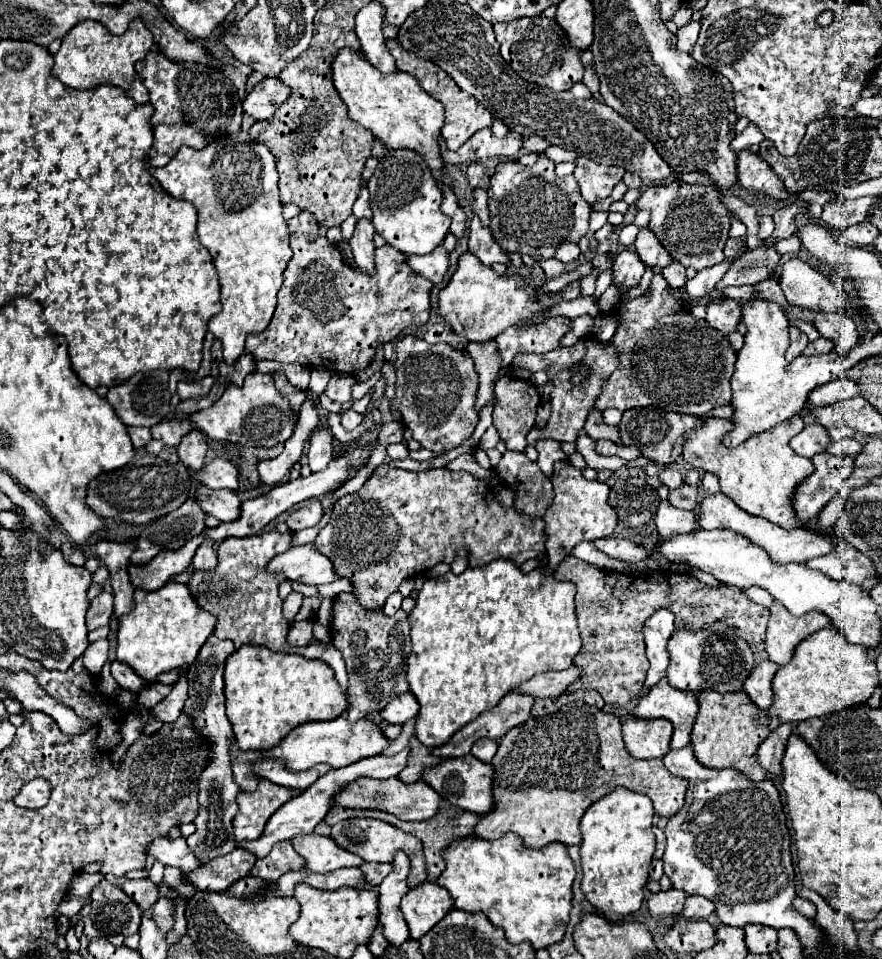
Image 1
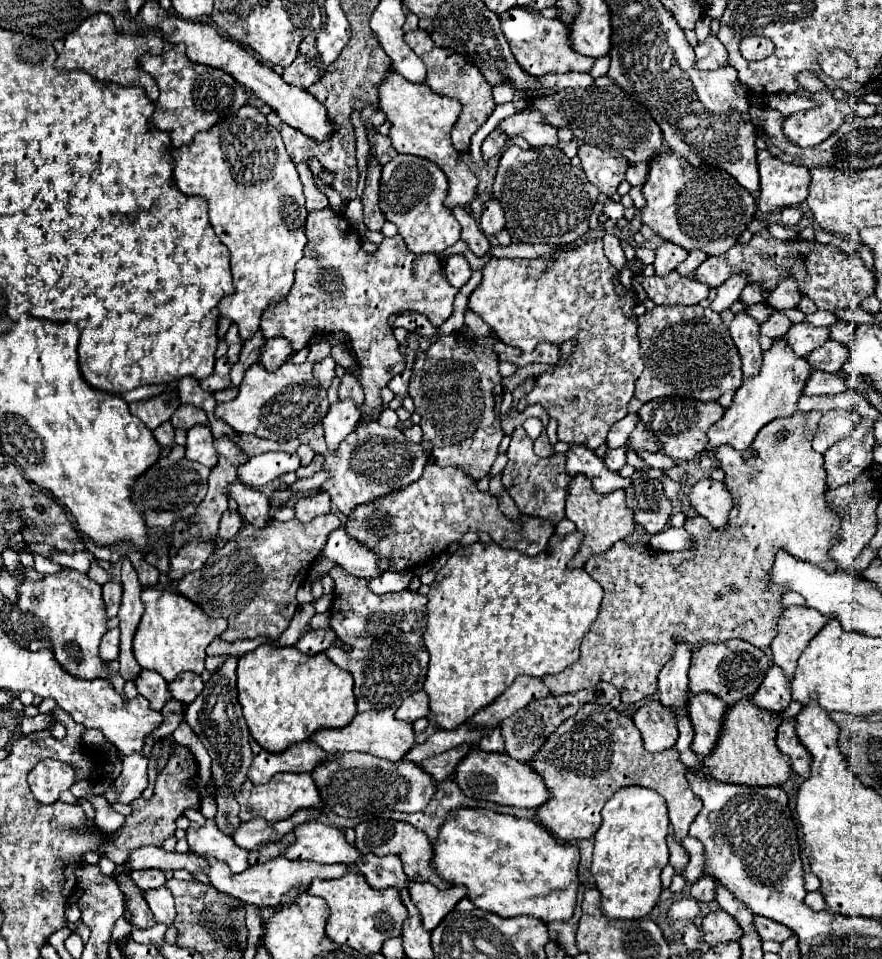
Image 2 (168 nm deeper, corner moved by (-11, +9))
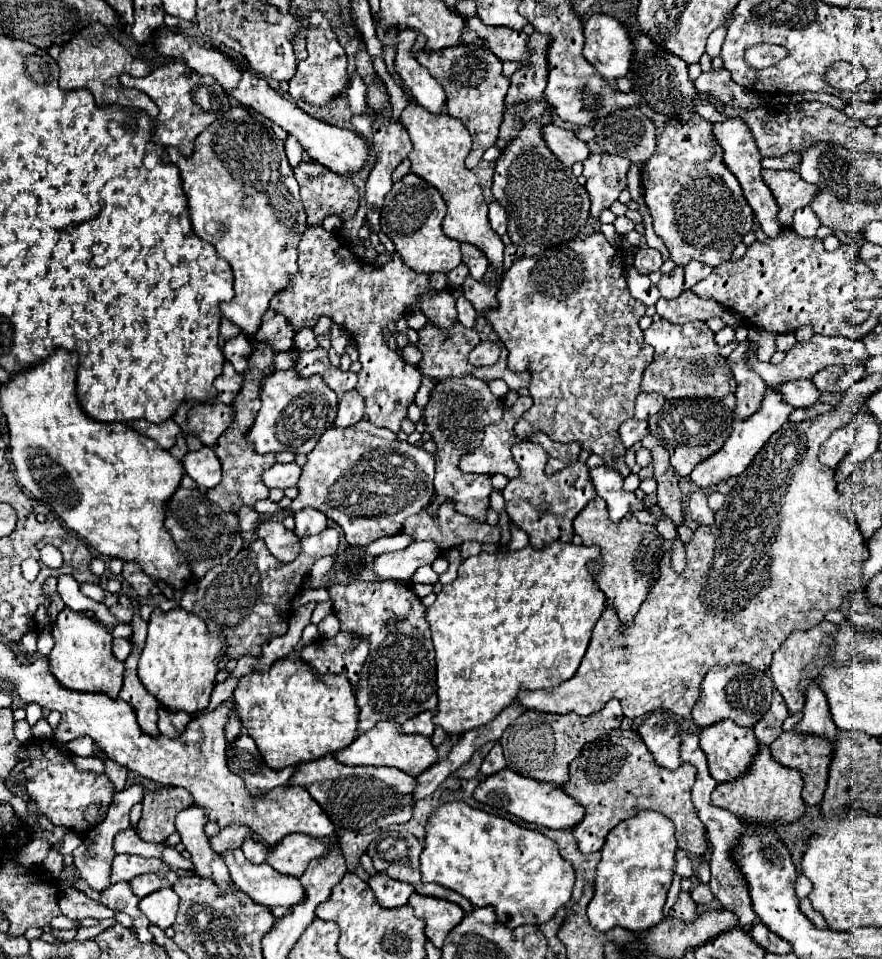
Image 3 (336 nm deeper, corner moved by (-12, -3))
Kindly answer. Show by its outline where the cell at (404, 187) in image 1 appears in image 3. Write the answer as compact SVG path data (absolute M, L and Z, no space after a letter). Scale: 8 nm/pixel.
M416 174L404 176L400 182L394 182L392 190L384 200L384 208L380 214L382 232L394 242L396 252L400 254L402 262L416 272L450 272L460 262L460 244L450 240L442 232L442 220L446 216L446 204L440 192L422 180Z

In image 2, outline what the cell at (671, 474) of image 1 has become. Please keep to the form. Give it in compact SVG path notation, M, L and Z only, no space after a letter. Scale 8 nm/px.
M641 450L641 452L637 452L651 468L659 468L659 470L667 470L667 468L673 468L677 462L673 460L673 458L669 458L669 456L665 456L665 454L661 454L661 452L655 452L655 454L651 454L651 452L645 452L645 450Z

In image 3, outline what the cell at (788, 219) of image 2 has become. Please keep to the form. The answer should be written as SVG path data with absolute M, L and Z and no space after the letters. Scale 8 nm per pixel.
M810 206L806 208L800 208L796 214L794 214L794 224L792 228L804 236L804 238L814 238L816 236L816 230L820 228L820 220L818 216L814 214L814 210Z

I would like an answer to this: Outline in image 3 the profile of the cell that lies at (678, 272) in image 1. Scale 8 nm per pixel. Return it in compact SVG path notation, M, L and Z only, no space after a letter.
M690 262L684 266L684 270L686 270L686 288L692 288L696 282L704 280L712 272L712 266L702 262Z

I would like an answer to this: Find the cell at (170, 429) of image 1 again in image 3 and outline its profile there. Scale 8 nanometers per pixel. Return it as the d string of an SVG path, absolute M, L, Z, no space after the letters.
M196 404L188 412L188 428L206 446L214 446L220 434L230 426L234 418L234 406L226 404Z

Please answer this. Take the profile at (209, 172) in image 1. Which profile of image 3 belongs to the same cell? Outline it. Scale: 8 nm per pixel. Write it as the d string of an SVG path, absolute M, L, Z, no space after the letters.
M234 106L214 124L210 124L210 128L198 134L194 154L190 158L184 158L178 148L166 148L162 160L168 160L180 168L180 178L186 184L194 232L202 240L210 242L218 256L228 260L234 270L236 296L232 302L220 304L222 316L252 336L260 328L272 296L286 288L288 280L298 272L298 244L302 232L306 230L306 212L298 194L296 178L284 154L284 142L272 132L270 120L254 114L250 108Z

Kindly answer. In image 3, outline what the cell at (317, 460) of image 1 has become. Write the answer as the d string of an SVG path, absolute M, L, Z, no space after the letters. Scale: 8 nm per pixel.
M358 390L354 392L346 392L340 400L340 406L338 406L338 416L336 416L336 422L334 426L340 426L340 428L346 428L350 424L356 424L358 420L362 420L364 416L364 400L360 396Z

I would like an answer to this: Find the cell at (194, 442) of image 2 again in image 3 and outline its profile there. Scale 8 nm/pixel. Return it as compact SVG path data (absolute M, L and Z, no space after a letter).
M204 446L196 452L188 452L182 464L186 468L186 474L202 488L214 488L222 478L220 460L210 446Z

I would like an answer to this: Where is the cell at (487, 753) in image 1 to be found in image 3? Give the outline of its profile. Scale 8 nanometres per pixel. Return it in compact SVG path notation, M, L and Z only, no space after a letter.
M496 744L496 746L488 752L488 756L484 758L482 768L480 768L480 774L482 774L482 776L490 776L490 774L496 774L496 772L500 772L500 770L504 770L504 768L506 768L506 760L504 760L504 756L502 756L502 746Z

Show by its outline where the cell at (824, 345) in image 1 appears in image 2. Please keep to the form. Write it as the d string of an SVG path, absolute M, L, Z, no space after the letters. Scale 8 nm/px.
M827 340L821 348L815 348L809 354L809 364L815 370L837 374L843 370L843 364L849 360L849 352L851 352L849 346L845 346L837 340Z

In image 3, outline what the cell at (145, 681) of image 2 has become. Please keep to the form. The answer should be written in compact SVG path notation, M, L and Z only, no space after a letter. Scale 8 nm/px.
M158 708L158 716L158 728L164 736L178 736L178 732L182 732L182 728L186 728L186 724L192 720L192 716L186 712L168 712L164 708Z

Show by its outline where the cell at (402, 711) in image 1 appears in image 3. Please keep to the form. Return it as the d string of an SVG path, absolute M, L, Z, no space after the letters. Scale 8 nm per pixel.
M436 710L422 712L422 714L414 716L412 720L404 722L404 724L402 724L402 730L404 730L406 734L422 734L422 736L432 736L432 734L434 734L434 722L432 722L434 714L436 714Z

